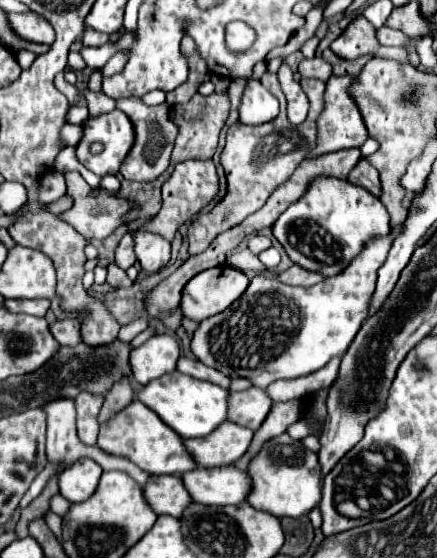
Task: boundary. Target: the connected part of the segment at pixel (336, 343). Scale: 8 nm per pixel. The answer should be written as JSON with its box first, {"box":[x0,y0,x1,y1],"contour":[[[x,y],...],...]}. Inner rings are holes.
{"box":[192,227,402,389],"contour":[[[396,227],[386,239],[374,239],[374,243],[368,243],[362,253],[350,263],[350,267],[346,267],[346,271],[336,277],[324,279],[322,283],[316,283],[312,287],[292,287],[280,283],[274,277],[254,277],[244,295],[236,299],[234,305],[214,317],[204,319],[198,325],[192,337],[192,353],[204,365],[214,367],[228,377],[244,377],[252,381],[252,385],[262,389],[266,389],[276,379],[294,379],[322,369],[330,359],[346,353],[362,321],[368,317],[370,299],[376,287],[376,271],[386,261],[386,253],[400,231],[402,227]]]}

